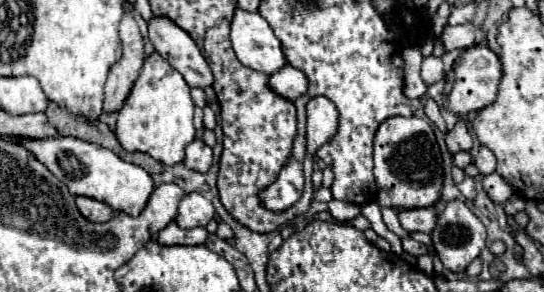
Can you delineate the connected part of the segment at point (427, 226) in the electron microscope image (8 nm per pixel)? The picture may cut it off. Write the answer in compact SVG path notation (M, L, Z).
M409 209L409 211L399 211L399 221L401 225L411 233L411 231L421 231L421 233L431 233L433 225L437 225L437 213L435 209Z

